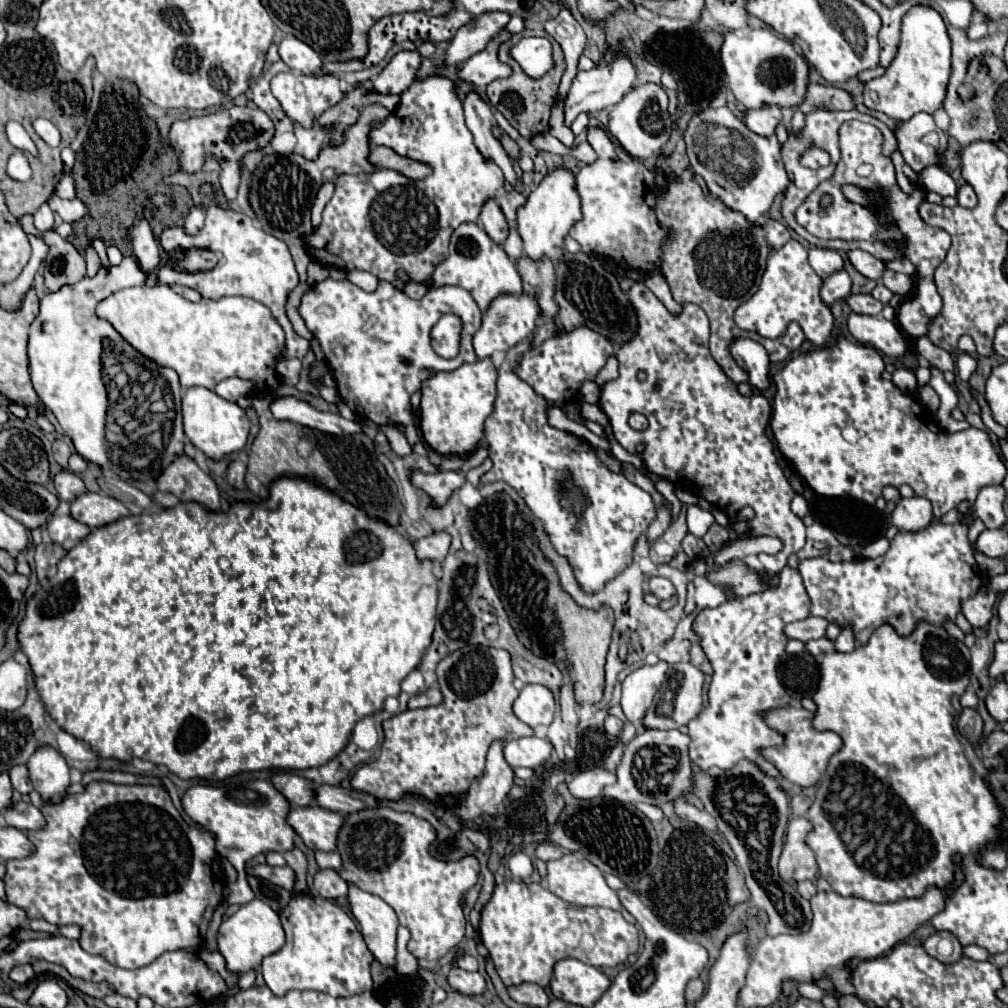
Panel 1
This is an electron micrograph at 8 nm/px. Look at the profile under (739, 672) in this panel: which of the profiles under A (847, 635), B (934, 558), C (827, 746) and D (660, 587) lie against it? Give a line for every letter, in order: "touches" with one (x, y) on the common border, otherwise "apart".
A: apart
B: touches (805, 588)
C: touches (775, 745)
D: apart

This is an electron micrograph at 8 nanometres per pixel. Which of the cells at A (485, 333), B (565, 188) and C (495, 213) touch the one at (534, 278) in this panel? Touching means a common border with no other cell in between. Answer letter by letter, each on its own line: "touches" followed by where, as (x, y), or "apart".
A: touches (536, 303)
B: touches (539, 260)
C: apart

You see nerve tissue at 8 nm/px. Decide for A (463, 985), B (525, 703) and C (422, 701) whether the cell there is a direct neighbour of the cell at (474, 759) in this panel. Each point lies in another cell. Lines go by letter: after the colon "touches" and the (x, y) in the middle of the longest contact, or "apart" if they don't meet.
A: apart
B: touches (518, 717)
C: touches (431, 705)

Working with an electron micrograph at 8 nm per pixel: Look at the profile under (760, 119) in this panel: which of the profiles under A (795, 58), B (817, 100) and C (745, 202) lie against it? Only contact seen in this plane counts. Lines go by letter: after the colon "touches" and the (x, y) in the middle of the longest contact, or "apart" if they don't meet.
A: touches (764, 106)
B: apart
C: touches (754, 131)

